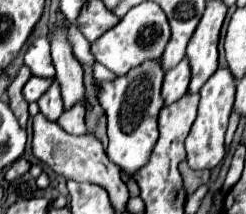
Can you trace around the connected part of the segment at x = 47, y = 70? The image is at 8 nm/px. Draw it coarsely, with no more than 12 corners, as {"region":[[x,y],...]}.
{"region":[[49,37],[25,51],[25,65],[37,77],[55,77]]}

